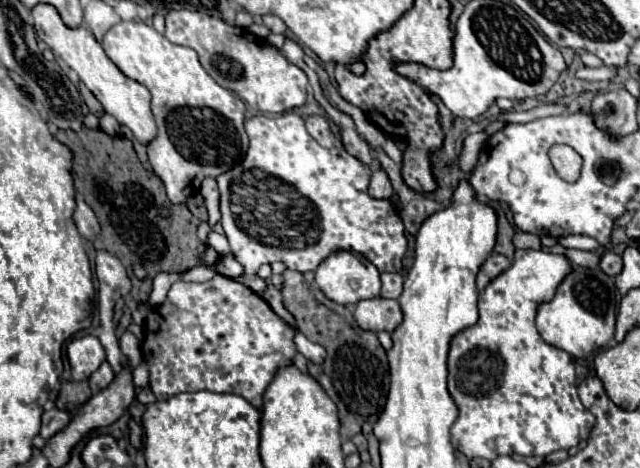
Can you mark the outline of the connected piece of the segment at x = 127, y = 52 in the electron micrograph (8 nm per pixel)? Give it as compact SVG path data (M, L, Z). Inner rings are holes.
M119 22L111 26L101 46L127 78L137 80L151 92L151 110L159 134L149 144L147 154L173 204L185 202L195 194L203 178L217 178L243 162L249 146L243 130L245 104L203 70L195 50L169 42L145 22Z

